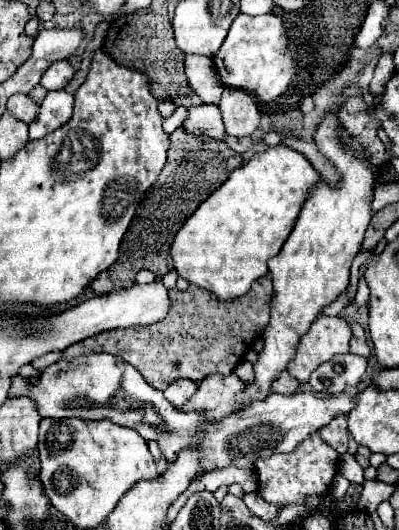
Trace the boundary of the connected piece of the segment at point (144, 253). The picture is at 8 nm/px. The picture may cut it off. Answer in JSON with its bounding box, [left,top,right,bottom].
[89,126,243,294]

